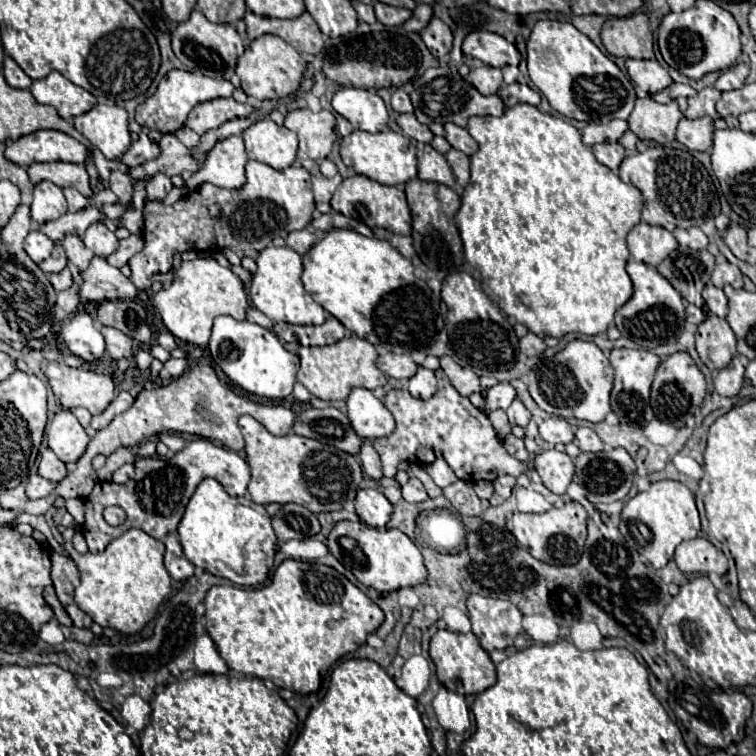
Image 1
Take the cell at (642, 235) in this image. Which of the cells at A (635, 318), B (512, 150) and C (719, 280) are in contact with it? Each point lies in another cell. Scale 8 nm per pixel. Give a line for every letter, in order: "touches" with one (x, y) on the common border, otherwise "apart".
A: touches (642, 262)
B: touches (626, 239)
C: apart

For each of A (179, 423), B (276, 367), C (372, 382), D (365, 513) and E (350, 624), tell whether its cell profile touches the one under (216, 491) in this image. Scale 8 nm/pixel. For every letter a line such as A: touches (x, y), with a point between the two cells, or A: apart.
A: apart
B: apart
C: apart
D: apart
E: touches (255, 585)

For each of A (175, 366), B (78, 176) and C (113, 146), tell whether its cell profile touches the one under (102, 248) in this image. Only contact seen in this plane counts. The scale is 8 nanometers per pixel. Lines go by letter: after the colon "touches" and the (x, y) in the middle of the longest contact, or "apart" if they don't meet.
A: apart
B: apart
C: apart

